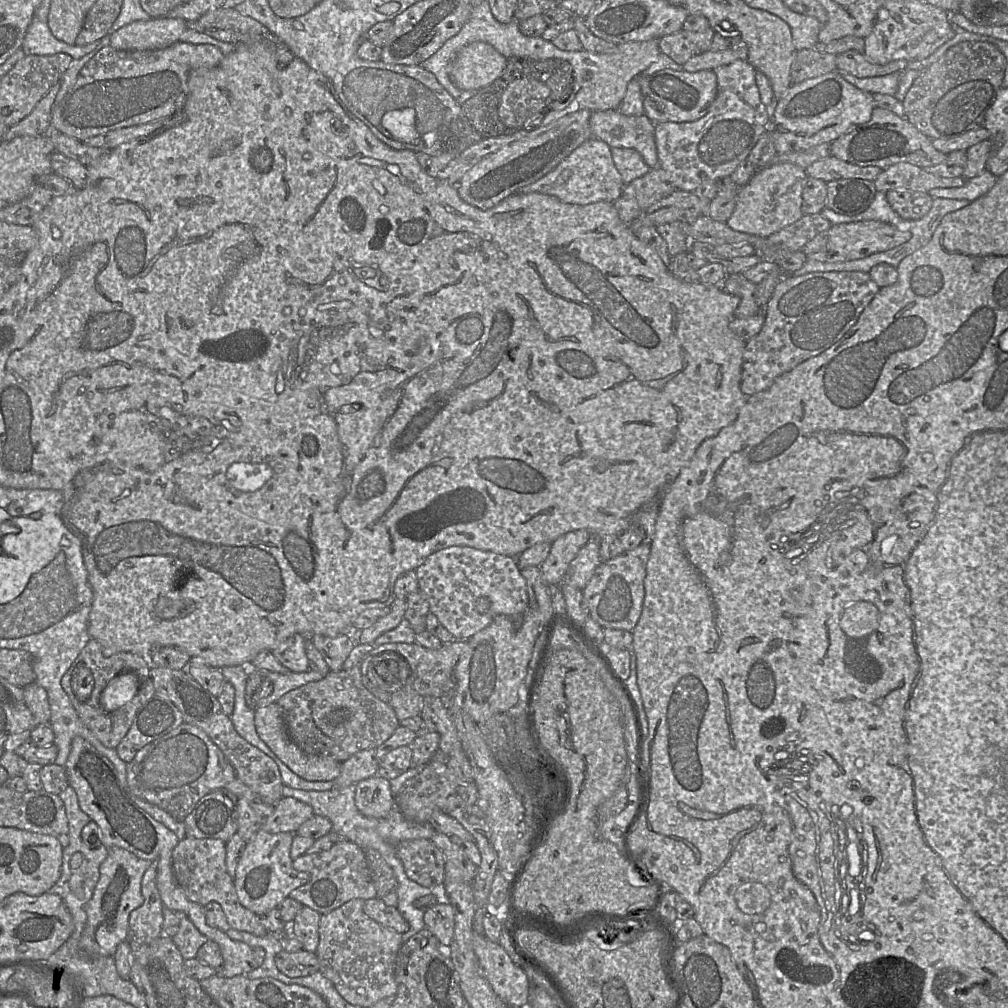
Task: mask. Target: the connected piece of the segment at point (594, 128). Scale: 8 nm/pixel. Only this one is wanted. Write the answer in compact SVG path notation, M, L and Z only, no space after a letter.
M618 109L592 112L590 130L593 138L604 141L611 148L634 149L651 169L658 168L655 123L646 115L626 116Z

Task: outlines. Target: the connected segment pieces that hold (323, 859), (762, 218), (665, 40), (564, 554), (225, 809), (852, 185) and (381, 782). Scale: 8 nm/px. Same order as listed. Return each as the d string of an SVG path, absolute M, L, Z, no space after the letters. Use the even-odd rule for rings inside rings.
M342 840L326 851L305 853L294 859L292 866L295 870L308 872L310 880L291 891L289 897L321 915L355 898L368 900L377 897L364 851L351 841Z
M781 162L757 170L736 194L736 206L727 225L738 232L768 238L803 217L802 192L807 175L801 167Z
M709 27L702 32L681 29L658 39L659 48L677 64L685 64L691 57L710 49L715 31Z
M586 529L568 532L558 537L552 544L545 561L539 566L545 584L561 585L571 561L579 550L594 538Z
M226 788L209 792L185 818L187 837L228 842L238 832L238 797Z
M863 179L833 180L826 185L826 207L847 216L864 212L877 192L873 181Z
M375 775L357 782L355 786L355 805L365 816L384 818L395 805L390 781L385 778Z

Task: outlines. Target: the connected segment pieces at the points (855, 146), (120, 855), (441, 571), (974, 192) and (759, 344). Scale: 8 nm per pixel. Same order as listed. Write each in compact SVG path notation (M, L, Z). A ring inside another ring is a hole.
M875 107L871 119L859 125L830 143L830 156L861 167L877 166L886 169L904 162L926 168L945 162L947 154L936 150L932 140L921 133L914 125L893 112Z
M123 848L108 849L108 856L100 865L100 878L86 905L87 921L80 939L80 950L87 957L114 957L118 946L130 938L130 914L144 903L141 882L152 863Z
M451 546L431 554L416 570L419 590L428 599L429 609L456 640L468 640L486 628L498 615L509 617L520 628L529 607L526 581L517 559L467 546Z
M984 170L980 175L966 180L961 187L934 188L928 191L928 194L932 198L965 199L972 202L991 190L996 179L995 175L988 170Z
M859 271L784 276L766 305L761 331L746 344L742 393L750 397L767 390L779 376L833 347L857 322L879 289L868 273Z

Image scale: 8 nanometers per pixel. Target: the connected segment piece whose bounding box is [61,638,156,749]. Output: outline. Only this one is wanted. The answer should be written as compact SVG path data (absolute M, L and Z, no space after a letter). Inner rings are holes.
M90 638L63 675L61 686L68 695L81 722L105 747L116 749L132 726L137 713L156 694L150 670L151 667L145 658L131 652L119 652L106 657L102 652L101 645L95 639ZM124 672L132 672L137 675L139 679L138 692L130 702L118 710L111 713L105 712L100 705L102 691L114 677Z

